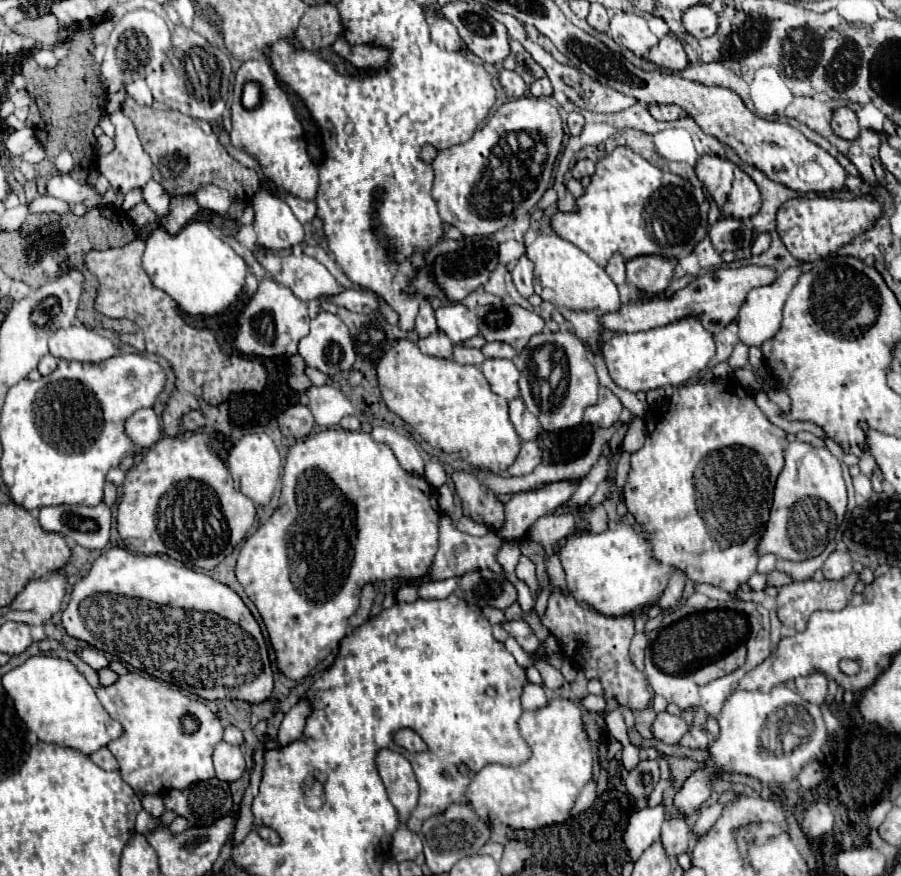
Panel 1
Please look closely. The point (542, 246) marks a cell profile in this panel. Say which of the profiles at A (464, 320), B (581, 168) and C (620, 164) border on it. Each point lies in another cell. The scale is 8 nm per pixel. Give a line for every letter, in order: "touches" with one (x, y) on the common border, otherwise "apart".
A: apart
B: apart
C: touches (579, 249)

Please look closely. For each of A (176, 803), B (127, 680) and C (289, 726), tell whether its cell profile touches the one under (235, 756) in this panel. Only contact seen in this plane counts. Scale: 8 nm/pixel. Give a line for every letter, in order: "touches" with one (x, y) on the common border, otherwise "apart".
A: touches (221, 779)
B: touches (212, 758)
C: apart

